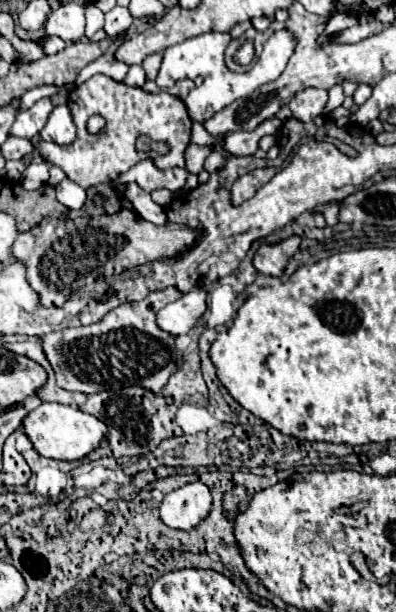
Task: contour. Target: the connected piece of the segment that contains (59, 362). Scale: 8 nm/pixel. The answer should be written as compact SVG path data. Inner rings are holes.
M170 286L148 294L140 302L128 302L116 310L110 310L96 324L46 334L42 338L42 346L56 372L58 386L86 394L140 386L152 394L158 394L166 386L172 372L180 366L182 356L174 348L176 336L158 328L156 314L160 308L178 300L180 296L182 292Z

